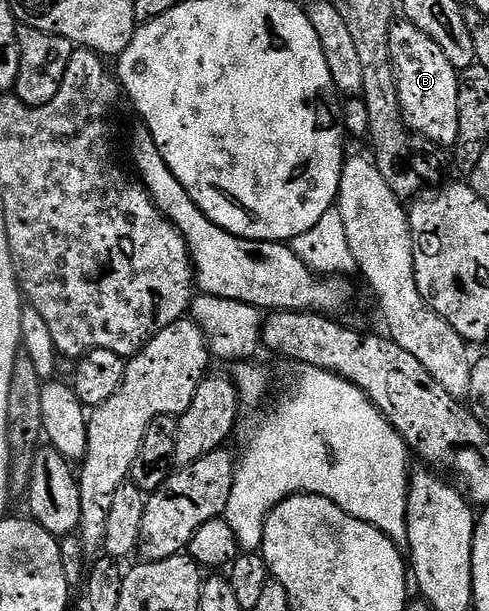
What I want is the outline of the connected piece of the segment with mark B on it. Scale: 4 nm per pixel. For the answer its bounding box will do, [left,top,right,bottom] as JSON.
[389,22,459,149]

